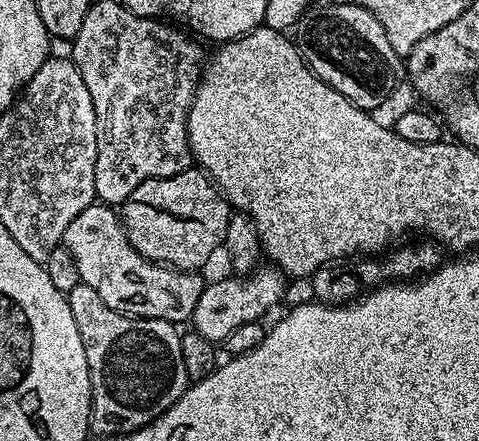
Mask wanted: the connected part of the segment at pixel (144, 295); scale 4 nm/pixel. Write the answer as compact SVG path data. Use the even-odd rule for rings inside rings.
M94 202L87 206L87 210L78 214L75 222L67 226L63 245L75 260L80 283L91 286L91 290L95 290L95 294L99 294L99 298L103 298L103 302L111 306L111 310L122 312L125 316L138 316L144 320L165 320L178 326L184 325L184 320L185 323L192 321L199 294L203 294L207 283L206 277L201 277L202 273L197 270L170 268L146 260L143 254L139 254L139 250L130 246L125 227L121 224L121 217L110 205Z

